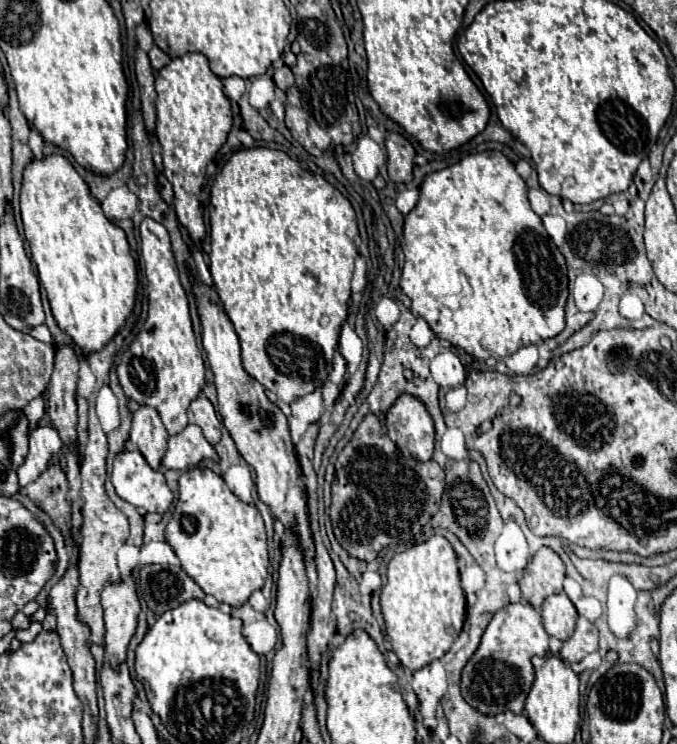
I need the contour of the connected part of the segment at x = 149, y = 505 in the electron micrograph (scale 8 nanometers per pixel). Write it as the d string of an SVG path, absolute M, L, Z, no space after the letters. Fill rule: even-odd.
M125 451L115 457L111 483L123 501L147 513L165 513L173 503L163 473L153 471L139 451Z

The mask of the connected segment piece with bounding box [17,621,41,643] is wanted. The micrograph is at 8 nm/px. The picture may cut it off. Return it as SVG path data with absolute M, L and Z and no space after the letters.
M33 621L29 629L25 629L25 631L19 631L19 633L17 633L17 639L19 639L19 641L23 641L23 643L31 643L31 641L35 641L35 637L37 637L37 633L39 633L39 631L41 631L41 623Z

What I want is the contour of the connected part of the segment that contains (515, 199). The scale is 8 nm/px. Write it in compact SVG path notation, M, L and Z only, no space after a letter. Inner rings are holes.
M487 151L487 153L469 155L469 157L461 159L459 163L443 169L443 171L425 175L425 179L421 183L421 197L419 197L415 209L405 217L403 237L405 237L405 245L403 245L405 267L403 267L403 275L401 275L399 285L401 285L403 293L411 299L411 313L423 317L439 339L449 341L453 347L463 349L467 355L471 355L475 359L487 361L489 357L495 357L495 359L509 357L525 345L535 345L535 343L549 339L549 337L555 337L563 331L563 327L565 327L565 303L567 303L565 257L555 247L555 243L549 239L541 217L537 213L533 213L529 199L527 199L527 185L519 177L519 173L515 171L515 165L503 153Z

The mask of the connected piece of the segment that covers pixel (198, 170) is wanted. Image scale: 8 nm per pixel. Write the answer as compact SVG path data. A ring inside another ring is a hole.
M187 53L171 59L155 75L157 89L157 139L163 155L163 175L173 185L173 207L181 227L189 239L201 247L205 239L205 223L199 203L201 185L205 179L207 163L217 155L227 141L231 129L231 101L223 93L221 79L209 69L209 61L203 53Z

